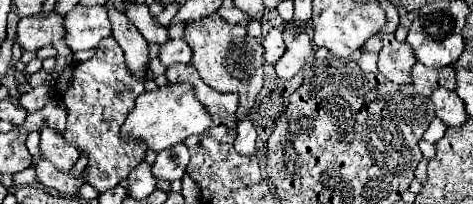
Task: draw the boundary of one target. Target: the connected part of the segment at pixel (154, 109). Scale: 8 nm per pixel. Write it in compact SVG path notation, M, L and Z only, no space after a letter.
M183 83L183 85L165 85L161 89L147 89L143 95L139 95L133 111L127 115L121 127L121 135L125 135L125 139L139 139L155 153L161 153L163 149L171 149L173 145L185 141L189 135L205 133L209 127L211 115L195 99L193 87Z

